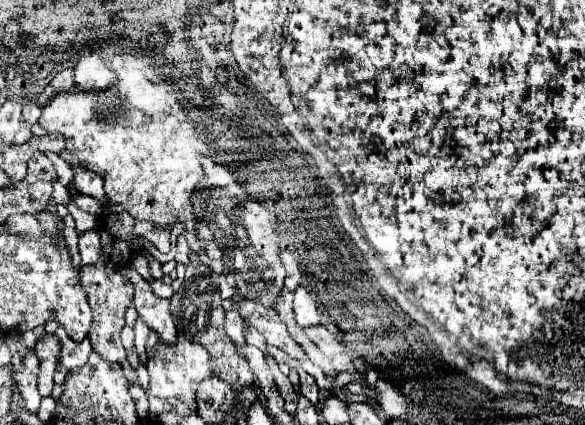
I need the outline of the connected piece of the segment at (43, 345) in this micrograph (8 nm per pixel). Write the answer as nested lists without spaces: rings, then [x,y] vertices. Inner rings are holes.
[[[46,335],[44,341],[38,341],[36,355],[42,361],[42,365],[40,365],[40,395],[50,397],[52,387],[54,387],[52,375],[54,375],[56,361],[60,355],[60,341],[54,335]]]

